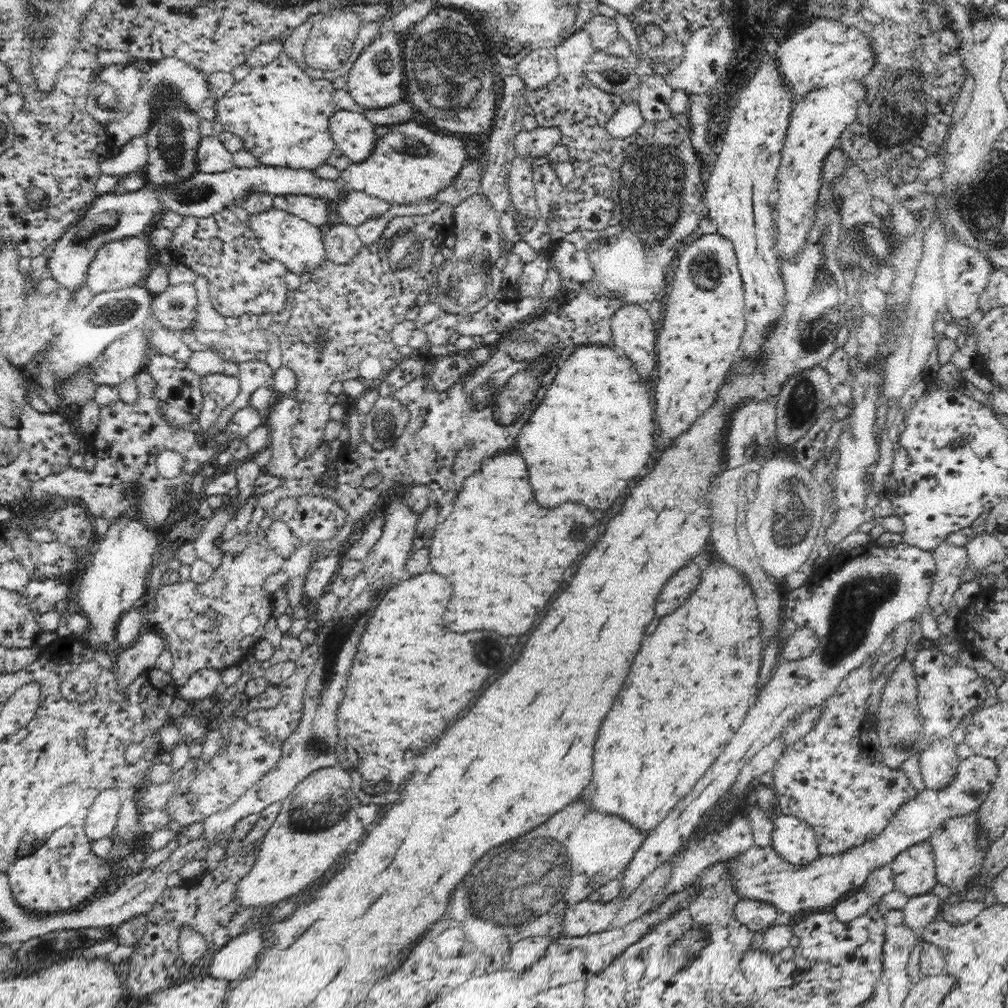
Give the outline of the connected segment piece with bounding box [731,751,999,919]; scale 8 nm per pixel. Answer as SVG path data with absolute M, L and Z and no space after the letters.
M965 751L956 776L948 786L934 790L918 784L916 796L896 810L890 823L876 838L846 852L822 854L807 865L794 865L771 846L761 847L754 844L733 860L731 877L735 880L735 887L741 898L753 898L772 904L784 919L829 910L848 894L861 890L873 870L890 864L898 855L907 851L908 847L928 840L935 830L949 823L952 818L979 808L993 789L998 771L995 759Z

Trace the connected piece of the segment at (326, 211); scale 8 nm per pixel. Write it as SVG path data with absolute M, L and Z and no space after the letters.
M310 195L275 196L273 207L294 214L308 223L325 229L332 222L332 208L322 199Z

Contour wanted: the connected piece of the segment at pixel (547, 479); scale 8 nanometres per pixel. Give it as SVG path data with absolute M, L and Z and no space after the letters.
M580 346L582 348L576 347L570 356L566 356L568 360L558 370L542 404L534 410L534 418L522 428L516 446L528 464L530 484L538 504L558 506L562 502L580 502L588 508L606 510L630 490L630 480L634 482L640 478L640 472L636 470L646 468L646 462L656 454L654 406L650 404L646 386L640 384L640 374L634 364L614 346Z

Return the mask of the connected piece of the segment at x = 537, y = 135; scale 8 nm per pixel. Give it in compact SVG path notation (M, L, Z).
M529 124L527 129L516 134L513 141L515 153L529 160L547 156L561 140L558 128L542 128Z

